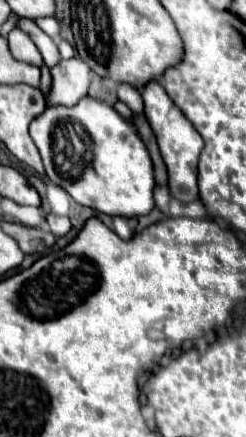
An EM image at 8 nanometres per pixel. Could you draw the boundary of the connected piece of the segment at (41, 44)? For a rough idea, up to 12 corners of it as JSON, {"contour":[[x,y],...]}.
{"contour":[[20,19],[48,67],[62,59],[54,43],[36,23]]}

